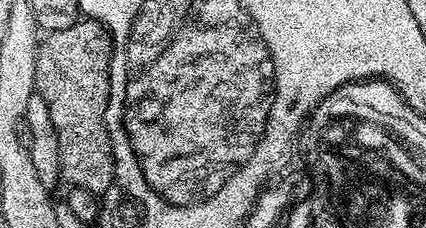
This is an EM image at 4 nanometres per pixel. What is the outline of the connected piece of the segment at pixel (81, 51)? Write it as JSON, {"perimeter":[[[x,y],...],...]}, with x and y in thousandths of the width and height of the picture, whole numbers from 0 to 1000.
{"perimeter":[[[190,79],[164,132],[115,140],[92,180],[87,219],[87,333],[82,399],[117,465],[127,570],[136,570],[136,658],[146,675],[141,763],[167,820],[190,820],[228,851],[258,833],[268,798],[268,675],[249,553],[249,482],[258,430],[258,272],[263,162],[254,127],[228,88]]]}

